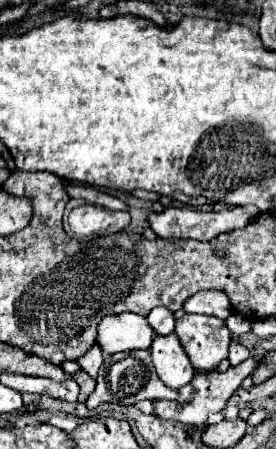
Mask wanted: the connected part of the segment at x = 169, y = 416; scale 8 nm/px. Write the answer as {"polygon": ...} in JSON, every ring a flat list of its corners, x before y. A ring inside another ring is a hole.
{"polygon":[[249,357,247,361,243,361,241,365,237,367,231,367,227,369,225,373,219,373,219,371,199,371,195,373,193,381,185,387,179,389,179,397,175,401,165,401,165,399,155,399,153,401,153,415,165,419,165,421,177,421,177,423,183,423,183,425,205,425,207,423,207,415,209,413,219,413,225,403,229,401,229,397,233,395,233,391,241,385,241,381,245,377,249,377,253,373,253,369,257,367,257,359,255,357]]}

